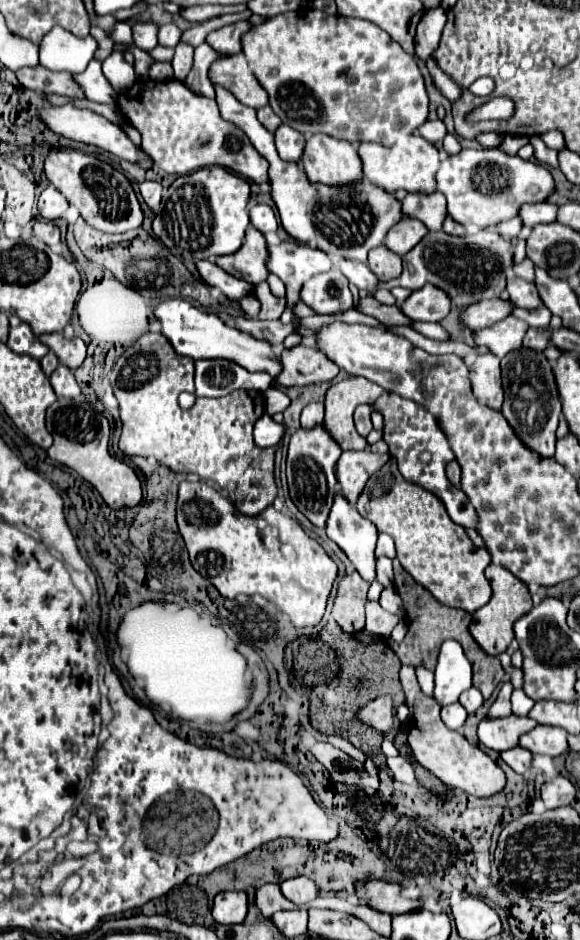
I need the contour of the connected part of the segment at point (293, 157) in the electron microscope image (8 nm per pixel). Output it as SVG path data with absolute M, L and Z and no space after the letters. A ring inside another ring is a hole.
M281 125L275 131L275 145L277 145L277 153L279 153L279 157L283 161L299 163L301 161L301 153L305 149L305 135L297 133L289 125Z

